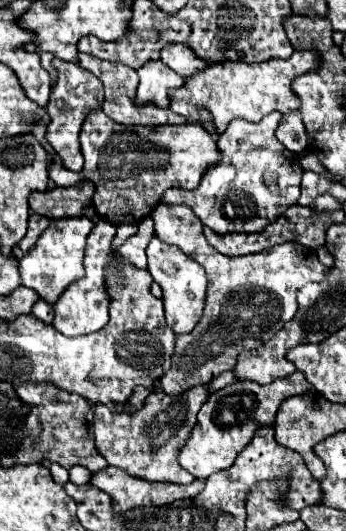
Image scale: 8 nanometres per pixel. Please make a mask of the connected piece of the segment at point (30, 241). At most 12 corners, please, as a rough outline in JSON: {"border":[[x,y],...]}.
{"border":[[30,215],[28,233],[18,243],[24,253],[38,241],[50,219]]}

